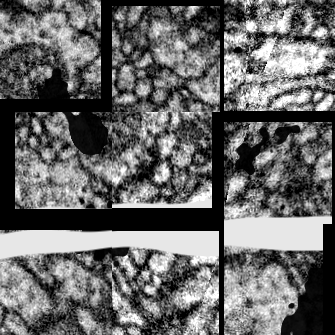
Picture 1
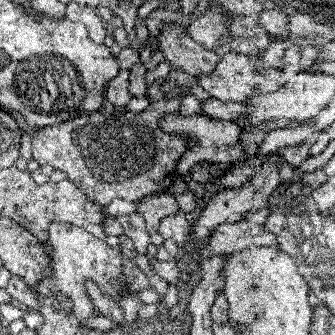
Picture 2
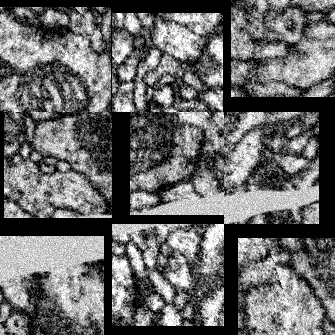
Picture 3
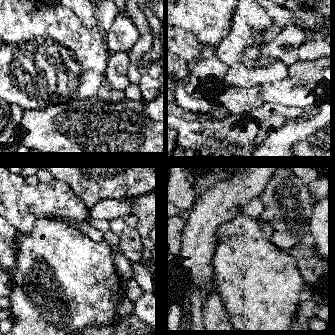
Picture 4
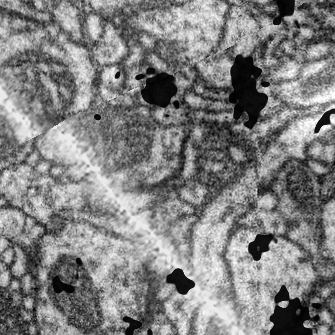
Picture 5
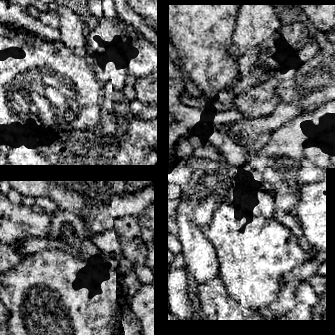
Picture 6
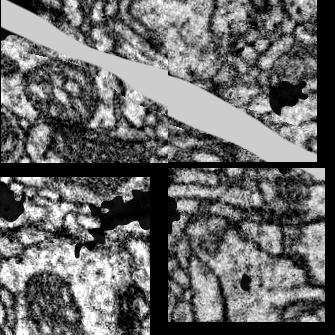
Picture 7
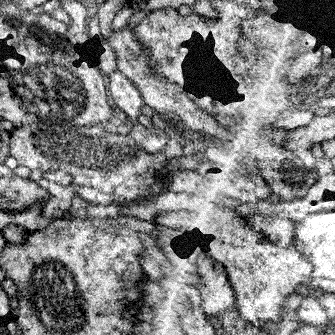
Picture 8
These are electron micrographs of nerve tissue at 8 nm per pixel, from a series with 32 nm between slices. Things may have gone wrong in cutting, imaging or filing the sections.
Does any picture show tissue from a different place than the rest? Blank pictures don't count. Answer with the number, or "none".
none

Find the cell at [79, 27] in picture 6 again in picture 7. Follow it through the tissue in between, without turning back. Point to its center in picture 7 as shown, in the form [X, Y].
[72, 11]

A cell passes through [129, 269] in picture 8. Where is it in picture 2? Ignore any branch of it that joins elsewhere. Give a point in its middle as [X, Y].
[76, 257]

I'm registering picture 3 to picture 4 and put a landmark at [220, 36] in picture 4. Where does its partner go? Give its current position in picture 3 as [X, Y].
[214, 32]

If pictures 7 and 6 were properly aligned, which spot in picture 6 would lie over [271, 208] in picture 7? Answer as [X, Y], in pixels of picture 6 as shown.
[263, 174]

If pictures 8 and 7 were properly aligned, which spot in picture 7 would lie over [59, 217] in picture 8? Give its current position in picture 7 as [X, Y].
[53, 231]

